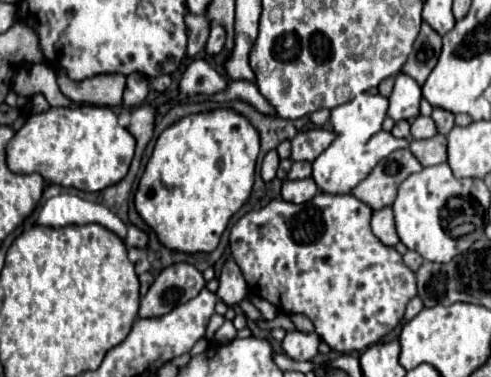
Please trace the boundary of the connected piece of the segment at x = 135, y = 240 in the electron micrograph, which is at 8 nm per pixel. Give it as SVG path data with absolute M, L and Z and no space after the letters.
M127 225L127 237L125 243L131 247L145 247L147 245L147 235L139 231L135 225Z

